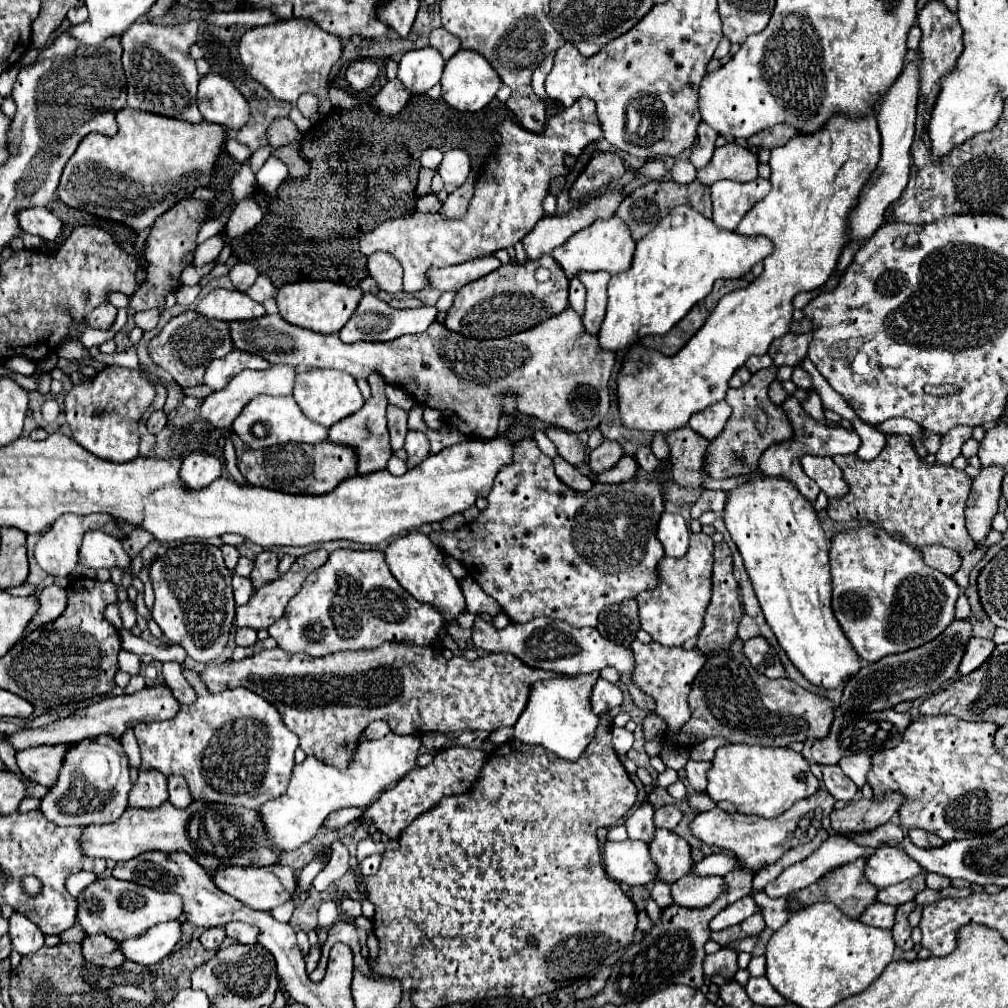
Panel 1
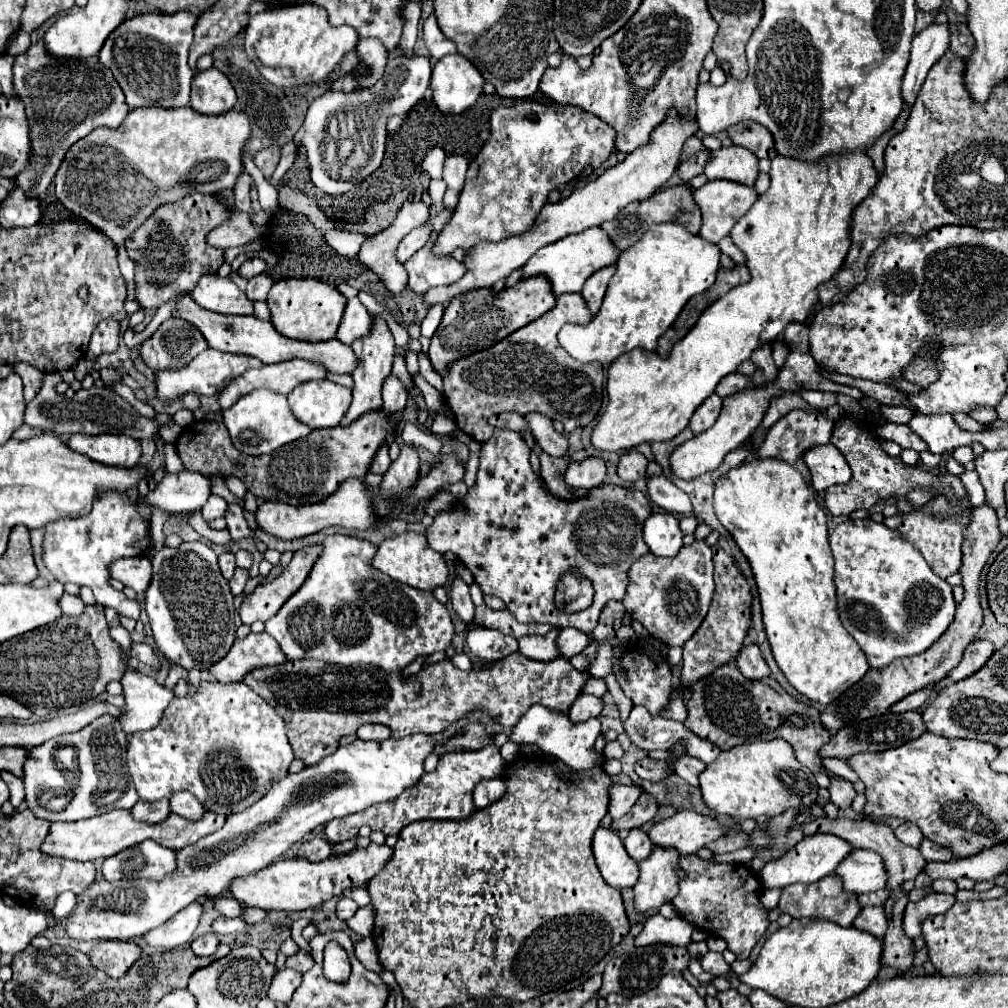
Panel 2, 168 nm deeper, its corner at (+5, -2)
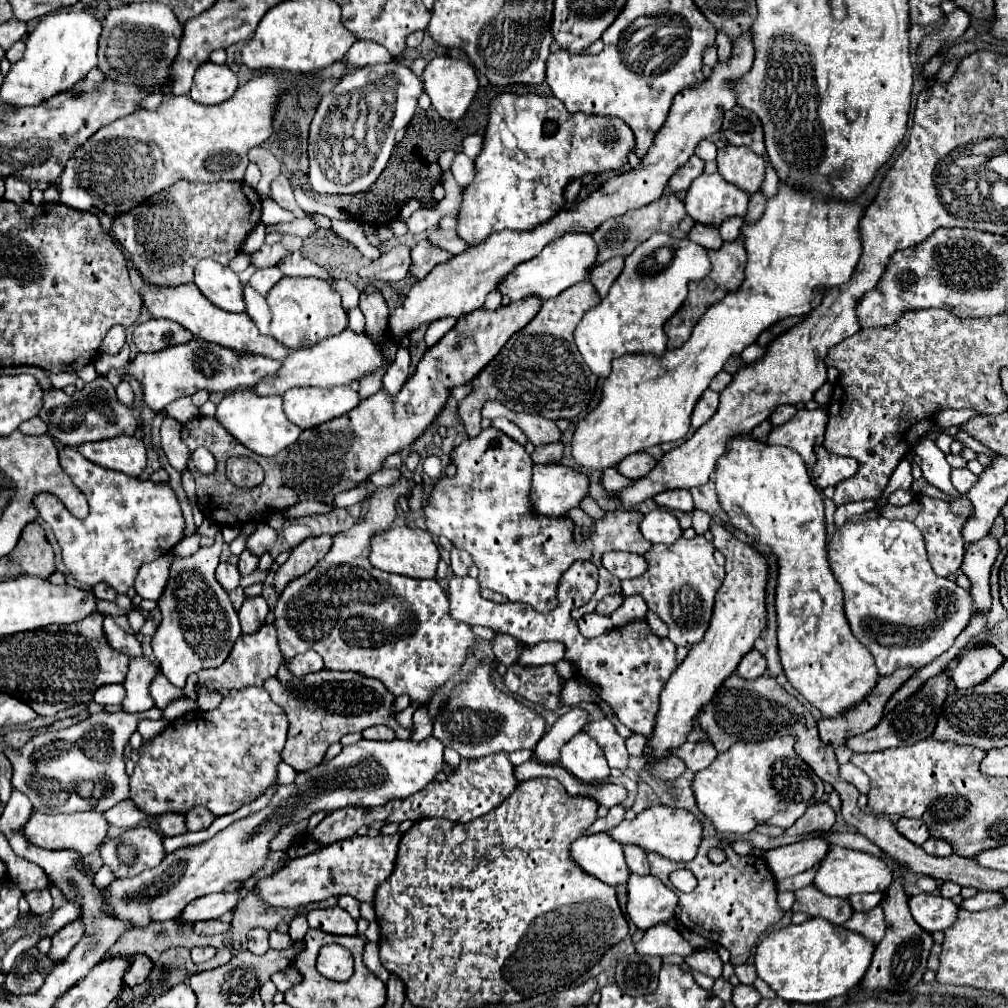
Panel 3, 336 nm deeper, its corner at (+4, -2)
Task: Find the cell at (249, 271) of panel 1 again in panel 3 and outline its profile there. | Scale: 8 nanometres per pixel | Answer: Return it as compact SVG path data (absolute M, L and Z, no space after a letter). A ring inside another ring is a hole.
M280 242L262 244L262 248L252 254L252 264L256 268L270 268L270 266L276 266L284 256L288 256L288 250Z

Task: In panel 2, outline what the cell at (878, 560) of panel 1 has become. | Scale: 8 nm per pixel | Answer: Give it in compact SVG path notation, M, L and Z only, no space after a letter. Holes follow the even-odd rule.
M871 518L841 522L829 536L833 558L835 558L835 586L837 586L837 608L845 630L857 640L865 652L871 668L883 668L893 658L915 656L925 652L953 622L955 600L951 586L939 578L907 540L895 530L889 530L881 522Z

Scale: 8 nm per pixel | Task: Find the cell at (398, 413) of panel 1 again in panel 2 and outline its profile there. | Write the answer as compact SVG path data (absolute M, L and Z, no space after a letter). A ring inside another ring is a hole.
M389 376L385 380L385 386L383 386L383 402L385 402L383 404L383 410L389 416L399 416L399 414L405 412L407 392L405 392L403 384L397 378L393 378L393 376Z

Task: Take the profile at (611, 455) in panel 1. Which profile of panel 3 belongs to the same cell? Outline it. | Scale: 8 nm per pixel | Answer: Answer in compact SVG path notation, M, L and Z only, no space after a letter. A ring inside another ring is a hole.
M534 464L530 508L534 514L562 518L588 494L588 478L560 464Z

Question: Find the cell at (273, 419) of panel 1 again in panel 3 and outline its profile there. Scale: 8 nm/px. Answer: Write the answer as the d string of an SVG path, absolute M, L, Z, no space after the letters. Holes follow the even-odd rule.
M250 388L226 394L222 398L222 402L218 404L214 418L242 446L250 448L252 452L256 452L260 456L276 456L288 444L298 440L298 436L302 432L302 430L298 430L298 426L292 426L292 422L286 418L286 414L282 410L282 396L256 396Z

